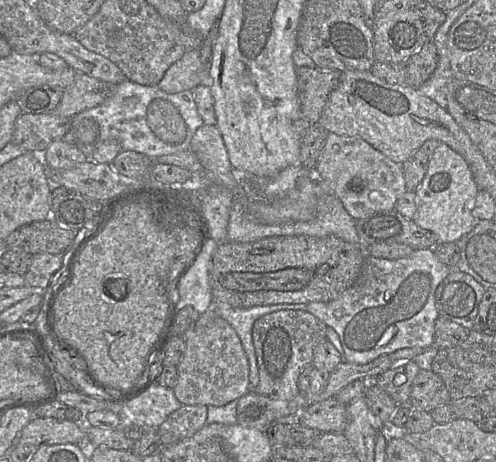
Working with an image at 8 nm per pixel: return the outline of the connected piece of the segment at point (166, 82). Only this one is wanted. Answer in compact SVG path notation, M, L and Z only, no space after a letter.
M199 49L187 50L168 68L157 87L166 93L178 93L193 90L205 80L210 81L210 75L201 62Z

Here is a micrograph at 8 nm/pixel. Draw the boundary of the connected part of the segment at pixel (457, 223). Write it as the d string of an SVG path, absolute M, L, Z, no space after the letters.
M440 143L439 146L435 149L435 152L433 155L429 158L428 168L426 171L426 174L420 183L420 185L417 187L417 189L414 191L415 193L415 205L416 205L416 212L413 217L413 221L421 228L430 231L434 236L437 238L437 243L456 243L458 240L460 240L464 235L469 233L474 226L476 225L477 220L473 216L473 208L476 200L477 193L479 191L479 188L477 184L474 181L472 172L470 170L469 165L464 160L464 158L452 150L449 146L447 146L444 143Z

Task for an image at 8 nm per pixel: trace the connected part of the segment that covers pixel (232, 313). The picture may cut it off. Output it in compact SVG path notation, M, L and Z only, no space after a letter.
M214 303L212 308L231 325L241 340L249 362L249 386L251 391L257 387L259 382L257 358L252 340L254 323L262 316L272 312L281 310L307 311L307 304L274 304L241 309L234 308L226 303Z

